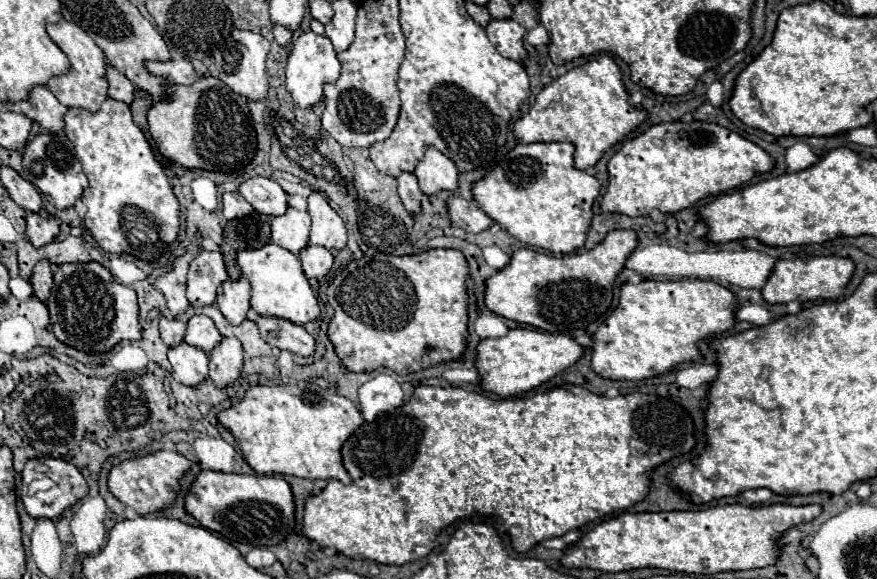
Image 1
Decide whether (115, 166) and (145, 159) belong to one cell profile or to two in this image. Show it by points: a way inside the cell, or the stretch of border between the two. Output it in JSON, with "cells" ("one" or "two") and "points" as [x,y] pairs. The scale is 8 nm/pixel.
{"cells":"one","points":[[131,171]]}

